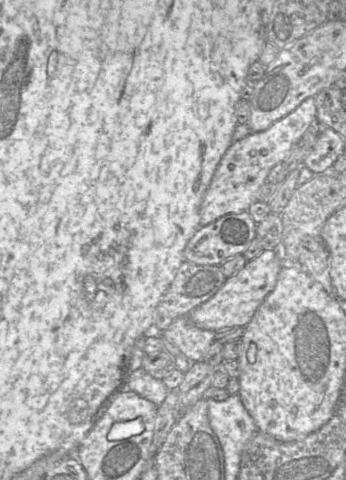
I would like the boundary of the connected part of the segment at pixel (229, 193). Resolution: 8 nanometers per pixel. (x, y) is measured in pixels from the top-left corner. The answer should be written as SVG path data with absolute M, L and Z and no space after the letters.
M308 97L294 111L275 121L266 130L252 132L232 142L222 156L203 196L199 208L201 226L206 226L229 213L247 211L250 205L257 201L259 191L267 181L272 167L282 163L309 127L317 122L316 113L315 98Z

